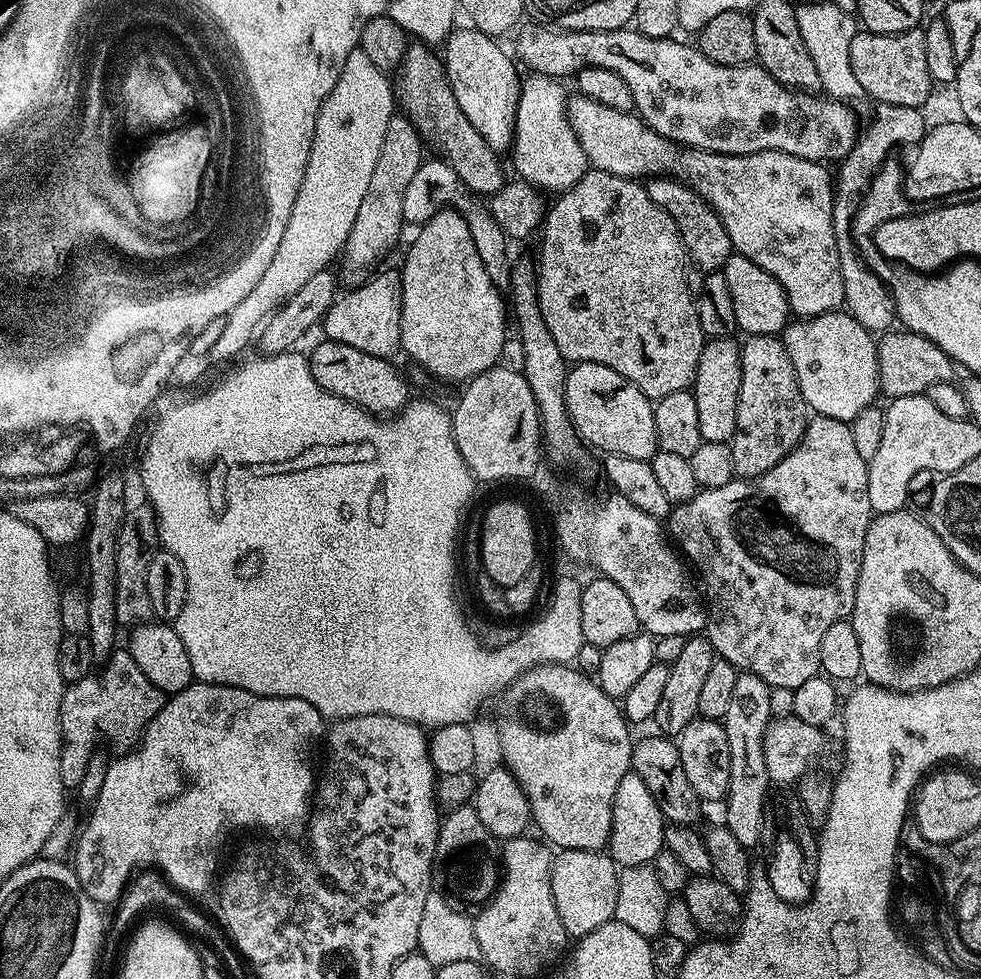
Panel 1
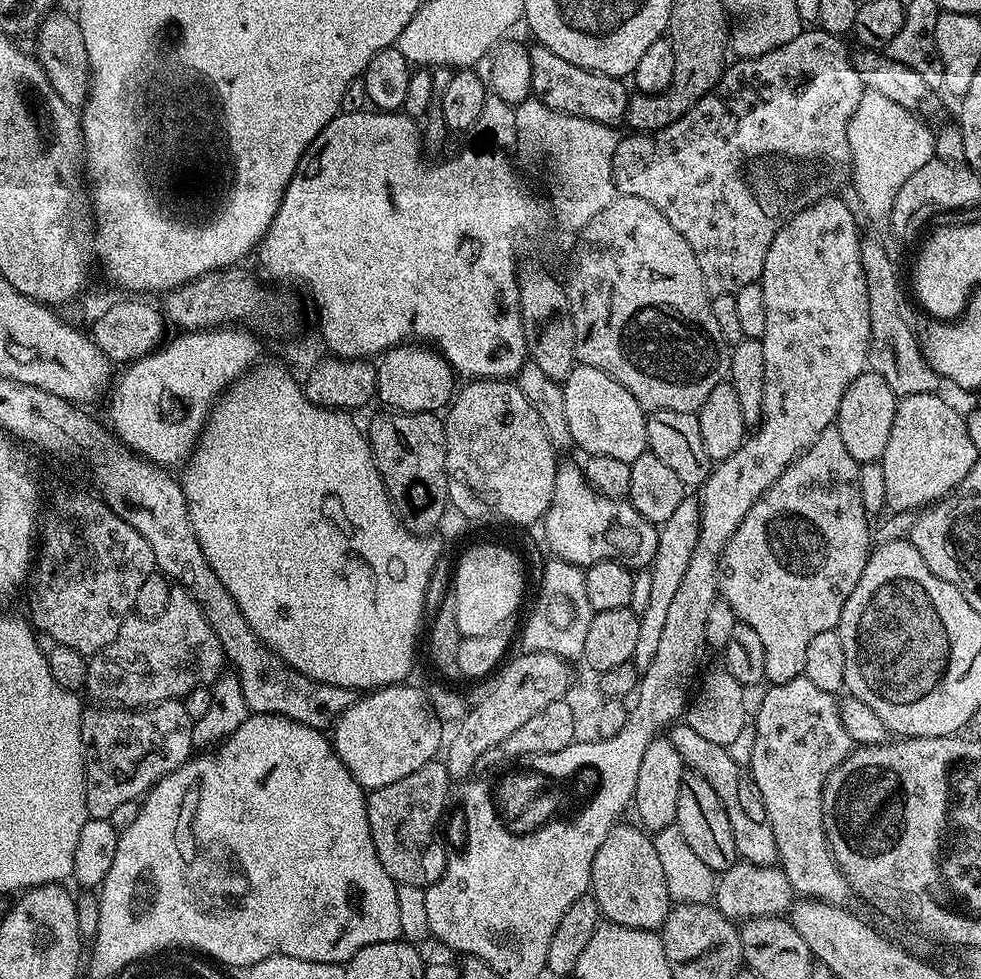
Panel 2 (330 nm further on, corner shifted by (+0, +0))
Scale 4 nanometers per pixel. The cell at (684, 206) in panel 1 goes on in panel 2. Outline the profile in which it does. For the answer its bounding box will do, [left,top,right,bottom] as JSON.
[613,26,866,296]

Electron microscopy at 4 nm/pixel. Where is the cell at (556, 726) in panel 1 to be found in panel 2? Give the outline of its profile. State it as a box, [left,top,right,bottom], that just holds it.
[590,824,674,932]

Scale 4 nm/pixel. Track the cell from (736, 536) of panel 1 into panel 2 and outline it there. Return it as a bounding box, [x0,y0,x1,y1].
[719,427,874,685]

